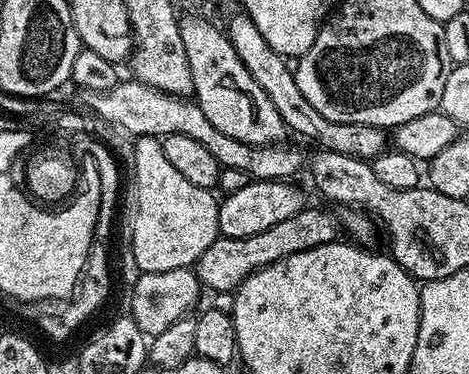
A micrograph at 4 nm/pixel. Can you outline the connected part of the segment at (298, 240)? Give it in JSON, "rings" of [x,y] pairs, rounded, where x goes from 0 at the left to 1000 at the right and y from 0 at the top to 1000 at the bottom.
{"rings":[[[667,545],[652,548],[650,559],[629,567],[614,588],[603,588],[597,599],[584,599],[580,610],[567,610],[563,620],[544,620],[544,631],[525,636],[475,636],[465,631],[424,684],[416,703],[416,730],[426,749],[431,767],[446,775],[488,775],[503,778],[507,765],[527,749],[546,722],[569,717],[612,684],[629,684],[629,674],[655,674],[663,663],[680,663],[689,652],[706,652],[721,644],[723,594],[716,583],[693,561]]]}

